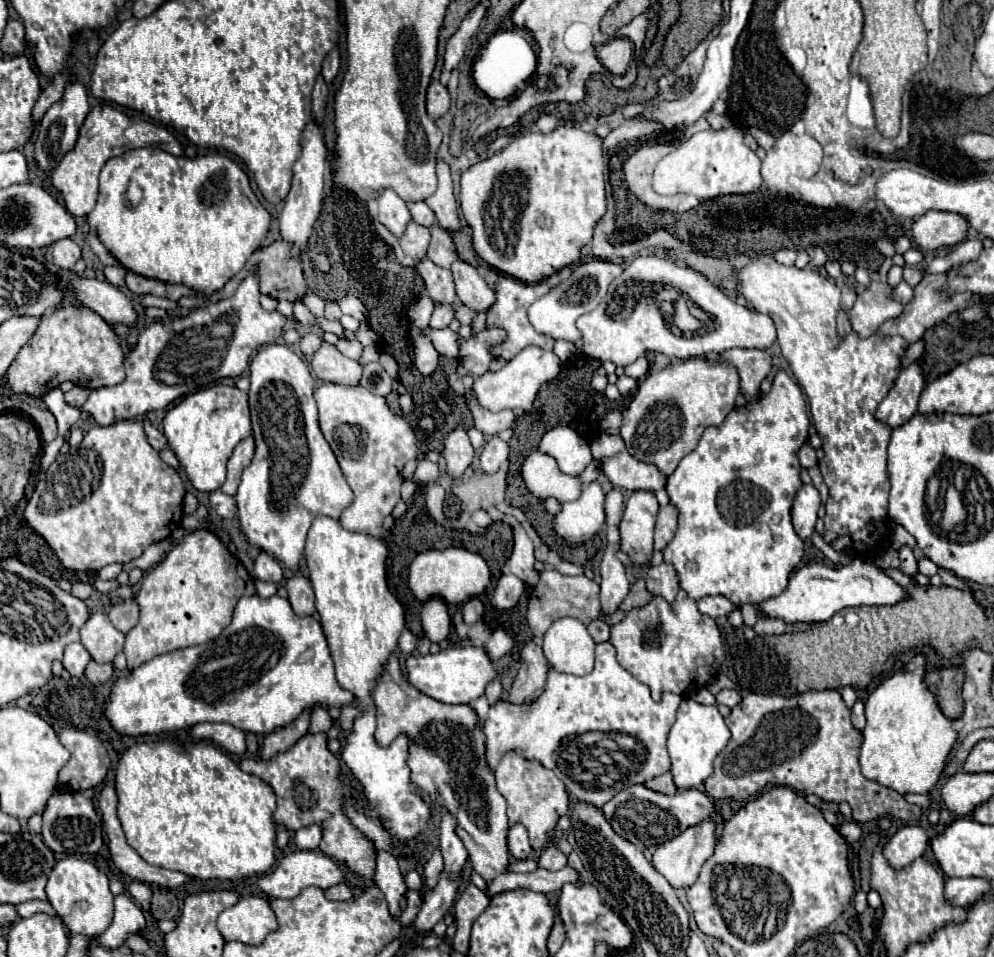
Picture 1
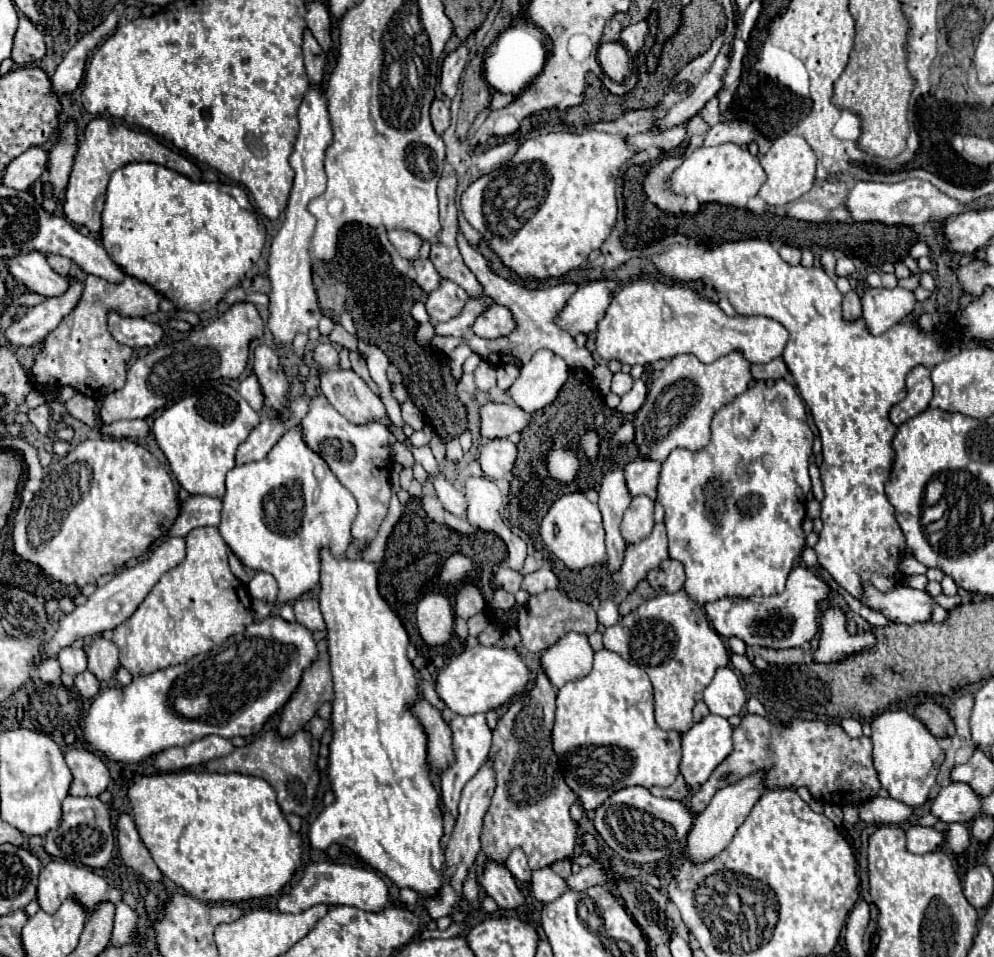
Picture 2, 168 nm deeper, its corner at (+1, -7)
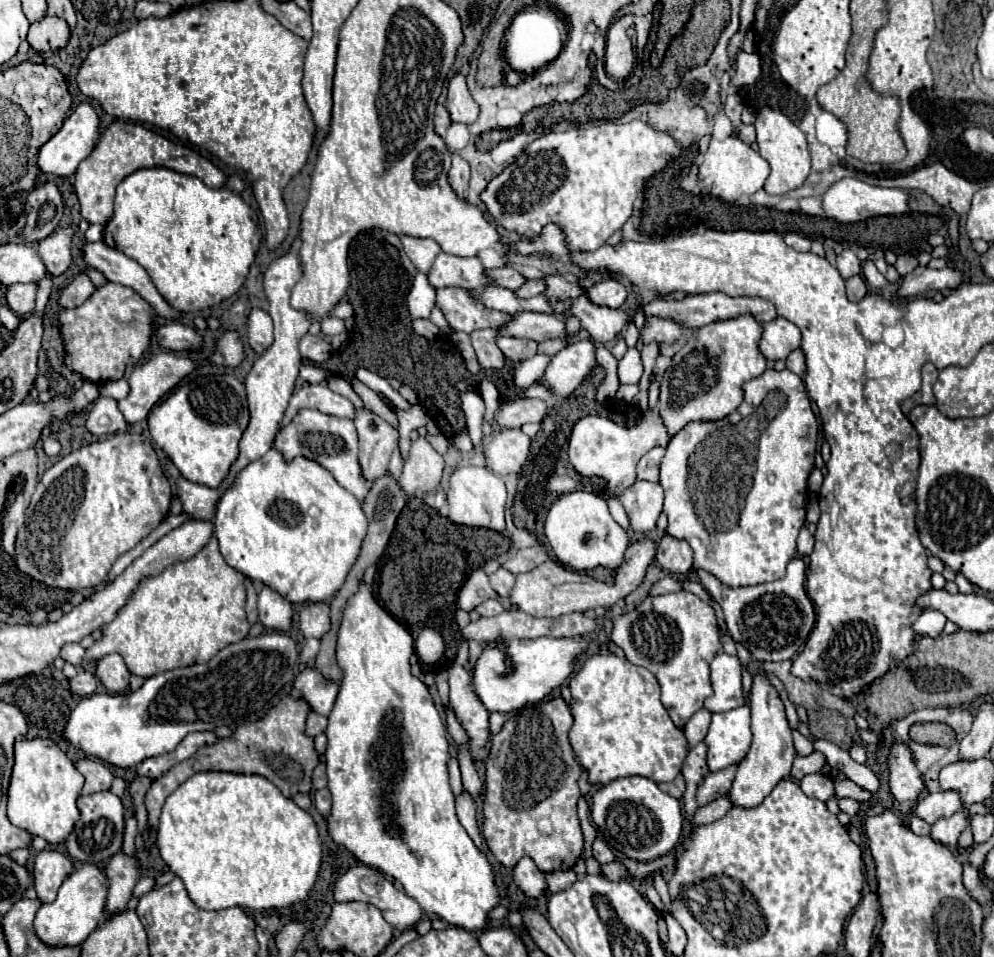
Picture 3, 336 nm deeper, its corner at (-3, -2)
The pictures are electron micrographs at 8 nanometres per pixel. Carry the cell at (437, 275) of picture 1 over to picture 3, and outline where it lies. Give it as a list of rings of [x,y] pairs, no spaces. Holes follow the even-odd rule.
[[[444,287],[438,289],[436,293],[438,293],[438,305],[442,307],[454,331],[472,333],[474,329],[486,329],[486,327],[500,329],[512,319],[508,313],[488,311],[486,307],[480,307],[480,303],[476,303],[466,289]]]

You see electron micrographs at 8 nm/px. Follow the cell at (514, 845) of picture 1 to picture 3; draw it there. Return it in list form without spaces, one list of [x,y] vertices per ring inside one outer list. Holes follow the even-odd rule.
[[[524,857],[518,861],[518,865],[514,867],[514,881],[516,885],[522,889],[522,893],[530,899],[536,899],[544,893],[546,889],[546,879],[544,873],[534,865],[532,859]]]

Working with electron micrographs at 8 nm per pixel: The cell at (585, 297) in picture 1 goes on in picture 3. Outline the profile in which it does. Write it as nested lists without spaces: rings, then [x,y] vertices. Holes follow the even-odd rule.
[[[604,279],[588,289],[588,297],[592,299],[592,303],[606,305],[612,309],[622,307],[626,301],[626,295],[628,295],[626,287],[616,279]]]

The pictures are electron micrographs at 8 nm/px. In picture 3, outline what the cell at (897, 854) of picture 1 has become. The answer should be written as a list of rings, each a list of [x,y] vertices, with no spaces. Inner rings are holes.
[[[962,807],[960,811],[956,811],[952,817],[948,819],[940,819],[932,825],[932,839],[942,843],[942,845],[948,845],[948,847],[954,847],[958,843],[958,837],[960,833],[970,825],[970,819],[968,819],[968,809]]]

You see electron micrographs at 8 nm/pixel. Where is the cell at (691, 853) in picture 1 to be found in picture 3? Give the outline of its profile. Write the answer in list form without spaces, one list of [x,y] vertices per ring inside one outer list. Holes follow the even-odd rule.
[[[766,673],[754,675],[754,683],[752,683],[752,691],[750,691],[750,709],[752,709],[754,739],[752,739],[748,755],[738,765],[736,779],[728,793],[732,799],[732,805],[740,805],[740,807],[760,805],[762,799],[776,787],[776,783],[790,775],[792,761],[796,755],[794,745],[792,745],[792,731],[790,731],[788,719],[786,719],[786,711],[784,711],[784,703],[780,699],[778,691],[774,689],[774,685],[770,683],[770,679],[766,677]]]

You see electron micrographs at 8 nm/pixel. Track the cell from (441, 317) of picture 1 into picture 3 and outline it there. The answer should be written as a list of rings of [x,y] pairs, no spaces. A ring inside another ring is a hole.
[[[530,279],[530,281],[526,281],[526,285],[520,287],[516,293],[518,293],[518,295],[524,295],[524,297],[528,299],[528,297],[540,295],[540,293],[544,293],[544,291],[546,291],[544,279]]]

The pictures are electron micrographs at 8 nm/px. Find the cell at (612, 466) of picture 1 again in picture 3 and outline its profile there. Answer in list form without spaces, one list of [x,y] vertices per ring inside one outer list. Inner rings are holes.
[[[654,447],[652,451],[648,451],[638,463],[638,479],[658,481],[658,467],[662,457],[664,457],[664,447]]]

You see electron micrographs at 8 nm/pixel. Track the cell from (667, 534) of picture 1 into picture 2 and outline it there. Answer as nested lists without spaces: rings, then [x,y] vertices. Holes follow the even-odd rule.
[[[658,522],[648,540],[642,540],[636,546],[630,544],[626,548],[624,564],[616,576],[616,584],[620,588],[632,592],[632,588],[636,588],[636,584],[646,579],[648,572],[666,558],[668,558],[666,526],[664,526],[664,522]]]

